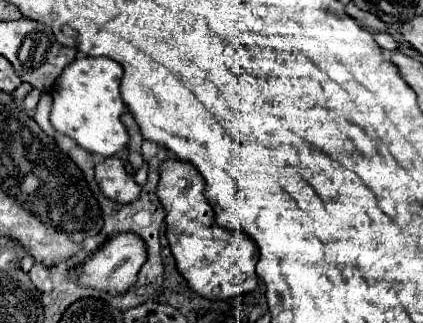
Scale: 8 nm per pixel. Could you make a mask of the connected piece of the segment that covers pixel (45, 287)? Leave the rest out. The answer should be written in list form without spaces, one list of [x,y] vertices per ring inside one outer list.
[[[34,263],[34,267],[30,269],[30,279],[32,283],[42,291],[42,293],[50,293],[52,291],[52,269],[42,265],[42,263]]]

